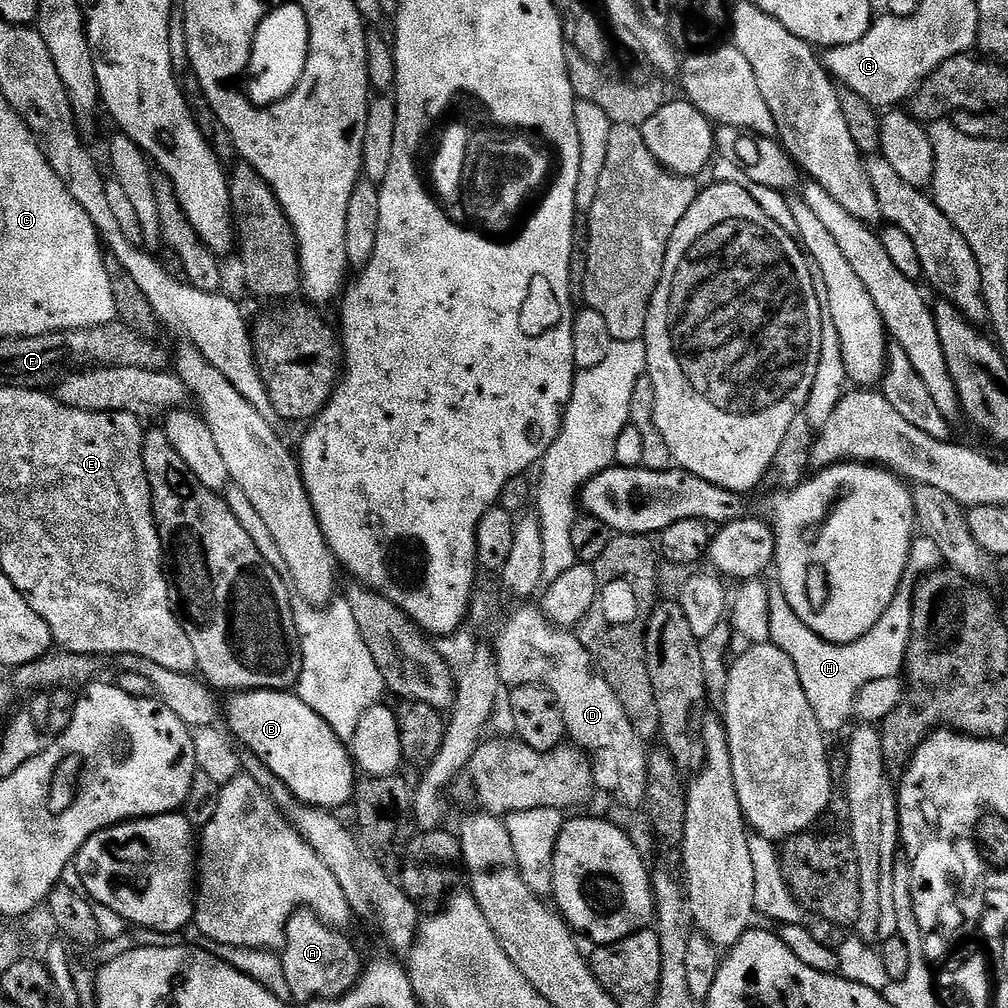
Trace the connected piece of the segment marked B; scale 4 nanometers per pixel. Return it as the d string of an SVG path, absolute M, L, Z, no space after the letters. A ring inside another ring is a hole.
M261 688L255 692L238 692L228 704L227 731L241 745L249 748L251 755L262 761L292 792L299 803L310 807L338 810L343 804L351 805L358 781L358 769L353 761L349 745L336 735L336 731L310 706L288 690Z

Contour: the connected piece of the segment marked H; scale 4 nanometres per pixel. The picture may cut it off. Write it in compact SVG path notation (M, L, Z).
M921 542L918 550L912 547L904 579L890 606L862 638L849 644L832 644L814 634L814 630L794 614L782 589L769 587L771 643L778 645L794 664L798 682L802 682L802 690L806 690L810 710L814 710L814 718L818 718L818 726L824 733L840 732L844 723L853 719L858 690L862 690L866 682L894 677L903 671L913 624L913 606L908 601L910 580L927 575L940 561L939 550L930 550L926 544L922 548Z

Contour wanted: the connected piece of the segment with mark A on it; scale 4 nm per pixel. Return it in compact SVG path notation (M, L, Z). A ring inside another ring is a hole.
M298 910L288 919L282 948L284 977L293 1001L330 1000L351 992L362 975L362 961L343 931L324 923L307 910Z

